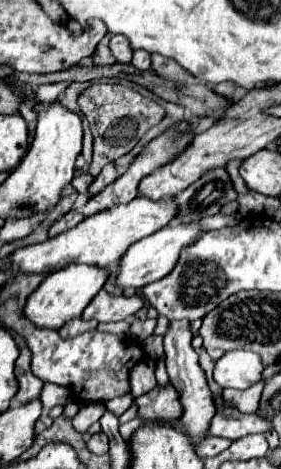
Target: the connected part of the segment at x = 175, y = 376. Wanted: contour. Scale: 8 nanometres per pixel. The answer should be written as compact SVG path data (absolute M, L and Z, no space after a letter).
M172 322L170 330L164 336L164 352L166 352L166 370L168 370L168 376L170 376L170 382L178 390L180 404L184 408L180 424L184 426L186 434L194 442L200 442L200 440L208 438L208 428L210 428L212 416L216 412L216 406L214 406L214 396L212 396L212 392L206 384L204 370L198 364L198 354L190 346L192 332L190 332L188 326L190 326L188 322Z

